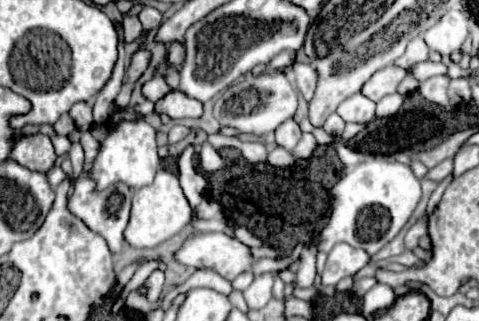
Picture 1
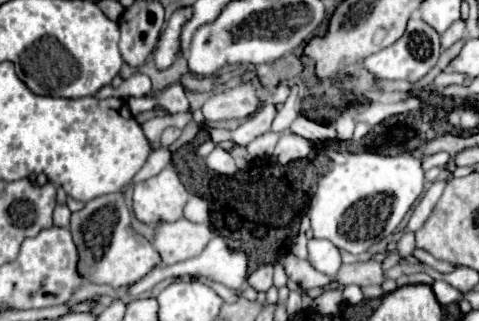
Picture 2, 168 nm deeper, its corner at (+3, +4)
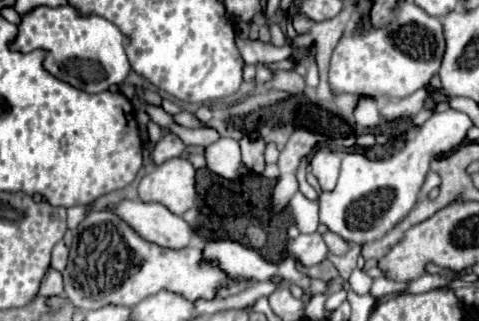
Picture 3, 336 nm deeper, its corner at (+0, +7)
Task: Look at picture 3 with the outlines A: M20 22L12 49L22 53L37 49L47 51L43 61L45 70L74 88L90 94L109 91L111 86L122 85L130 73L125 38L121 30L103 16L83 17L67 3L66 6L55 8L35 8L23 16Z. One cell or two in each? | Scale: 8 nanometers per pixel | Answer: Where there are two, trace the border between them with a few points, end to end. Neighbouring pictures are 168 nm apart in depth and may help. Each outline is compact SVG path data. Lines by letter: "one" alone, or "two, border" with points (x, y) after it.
A: one

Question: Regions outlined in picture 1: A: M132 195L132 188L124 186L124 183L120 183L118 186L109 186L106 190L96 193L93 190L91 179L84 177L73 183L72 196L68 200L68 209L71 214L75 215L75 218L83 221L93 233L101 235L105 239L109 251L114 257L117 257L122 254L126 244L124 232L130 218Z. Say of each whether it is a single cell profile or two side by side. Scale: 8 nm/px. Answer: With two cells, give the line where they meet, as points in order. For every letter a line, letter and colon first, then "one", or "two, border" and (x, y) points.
A: one

